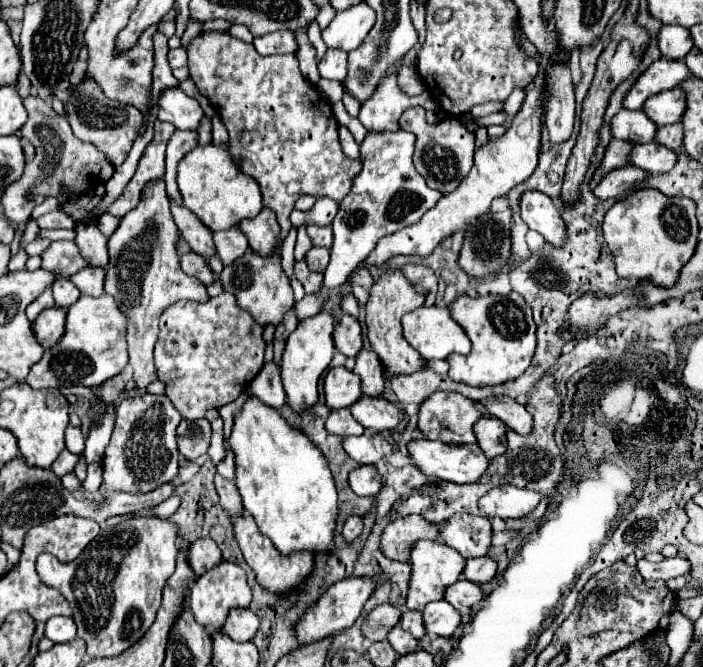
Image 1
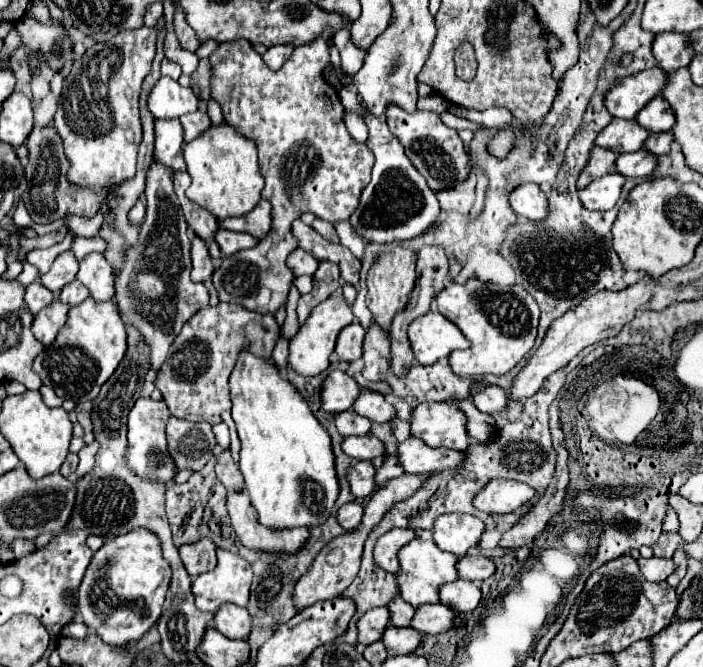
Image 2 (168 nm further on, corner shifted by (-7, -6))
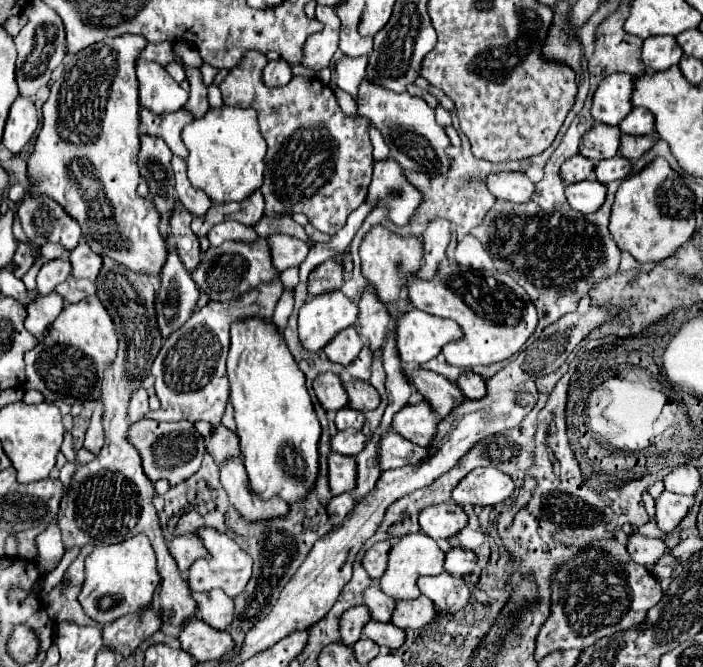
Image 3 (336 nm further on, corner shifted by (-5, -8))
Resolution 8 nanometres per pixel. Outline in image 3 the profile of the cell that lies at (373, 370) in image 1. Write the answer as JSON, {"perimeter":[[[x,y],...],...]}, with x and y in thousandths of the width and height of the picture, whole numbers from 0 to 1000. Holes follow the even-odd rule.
{"perimeter":[[[523,426],[515,438],[515,447],[509,453],[509,483],[515,489],[515,507],[526,516],[526,525],[535,525],[546,516],[546,504],[558,486],[555,468],[549,456],[538,450],[538,441],[532,438],[532,429]]]}

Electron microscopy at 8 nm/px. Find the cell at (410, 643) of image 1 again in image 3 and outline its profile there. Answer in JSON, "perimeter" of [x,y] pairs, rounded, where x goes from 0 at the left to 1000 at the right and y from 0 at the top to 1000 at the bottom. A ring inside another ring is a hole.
{"perimeter":[[[526,930],[518,942],[515,942],[515,954],[532,960],[538,969],[549,969],[549,972],[569,972],[578,960],[578,951],[575,945],[563,942],[560,936],[555,933],[535,933],[535,930]]]}

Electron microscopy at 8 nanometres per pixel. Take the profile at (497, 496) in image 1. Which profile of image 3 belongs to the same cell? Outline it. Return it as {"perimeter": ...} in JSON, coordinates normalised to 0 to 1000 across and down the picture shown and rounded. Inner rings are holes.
{"perimeter":[[[674,702],[643,738],[643,750],[651,756],[680,756],[680,759],[703,759],[717,753],[731,738],[731,723],[725,714],[706,702]]]}

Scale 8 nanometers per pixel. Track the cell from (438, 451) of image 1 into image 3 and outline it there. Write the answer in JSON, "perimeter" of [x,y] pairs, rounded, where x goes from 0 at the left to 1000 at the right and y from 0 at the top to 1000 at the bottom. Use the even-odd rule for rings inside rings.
{"perimeter":[[[552,645],[541,657],[538,669],[538,696],[543,705],[569,702],[578,696],[595,696],[609,684],[606,672],[595,672],[595,666],[583,666],[583,660],[566,654],[566,648]]]}

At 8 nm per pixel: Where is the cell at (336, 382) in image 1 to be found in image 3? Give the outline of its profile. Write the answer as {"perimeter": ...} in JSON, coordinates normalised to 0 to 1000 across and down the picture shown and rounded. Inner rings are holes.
{"perimeter":[[[472,558],[450,564],[444,582],[447,582],[447,591],[461,615],[484,615],[486,609],[495,606],[495,594],[486,582],[486,573]]]}

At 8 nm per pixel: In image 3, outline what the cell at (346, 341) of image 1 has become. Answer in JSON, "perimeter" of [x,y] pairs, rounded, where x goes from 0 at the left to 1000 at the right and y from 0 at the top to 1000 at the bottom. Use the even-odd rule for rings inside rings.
{"perimeter":[[[504,489],[489,492],[486,498],[481,498],[481,504],[475,504],[475,510],[469,510],[469,516],[464,516],[461,531],[467,534],[469,543],[481,543],[486,549],[495,549],[515,525],[515,510],[506,498]]]}

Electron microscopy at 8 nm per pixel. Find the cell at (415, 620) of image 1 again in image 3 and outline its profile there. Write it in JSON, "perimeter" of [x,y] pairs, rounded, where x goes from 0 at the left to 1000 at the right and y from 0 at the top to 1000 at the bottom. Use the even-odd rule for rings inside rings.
{"perimeter":[[[526,879],[518,888],[518,909],[523,909],[526,924],[538,933],[555,933],[558,915],[563,909],[563,900],[555,900],[538,879]]]}

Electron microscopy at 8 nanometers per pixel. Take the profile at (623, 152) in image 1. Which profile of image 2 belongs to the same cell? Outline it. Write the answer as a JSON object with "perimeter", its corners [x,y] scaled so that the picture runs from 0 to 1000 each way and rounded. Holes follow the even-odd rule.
{"perimeter":[[[845,219],[845,225],[839,228],[839,243],[831,252],[831,258],[822,267],[822,282],[831,285],[831,279],[836,279],[839,267],[856,267],[859,261],[871,258],[871,243],[876,243],[876,231],[871,231],[868,225],[853,225],[853,219]]]}

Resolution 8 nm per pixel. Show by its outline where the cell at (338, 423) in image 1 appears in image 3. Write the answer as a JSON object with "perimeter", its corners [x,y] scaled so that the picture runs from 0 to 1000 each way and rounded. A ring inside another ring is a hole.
{"perimeter":[[[484,612],[478,618],[478,642],[492,645],[492,642],[506,642],[512,645],[518,639],[518,618],[501,615],[501,612]]]}

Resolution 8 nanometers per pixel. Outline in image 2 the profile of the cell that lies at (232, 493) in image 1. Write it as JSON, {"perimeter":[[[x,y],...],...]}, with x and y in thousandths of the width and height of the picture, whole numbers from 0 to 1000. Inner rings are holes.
{"perimeter":[[[319,675],[310,690],[307,690],[307,714],[310,720],[319,726],[319,732],[324,738],[336,738],[336,735],[347,735],[347,720],[344,711],[339,705],[339,699],[330,693],[327,687],[327,675]]]}

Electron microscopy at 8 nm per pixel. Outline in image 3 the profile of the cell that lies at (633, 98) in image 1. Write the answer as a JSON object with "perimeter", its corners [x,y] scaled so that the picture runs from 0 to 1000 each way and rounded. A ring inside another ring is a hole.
{"perimeter":[[[885,108],[862,114],[845,141],[842,177],[865,189],[879,189],[879,183],[899,165],[899,135],[902,114]]]}

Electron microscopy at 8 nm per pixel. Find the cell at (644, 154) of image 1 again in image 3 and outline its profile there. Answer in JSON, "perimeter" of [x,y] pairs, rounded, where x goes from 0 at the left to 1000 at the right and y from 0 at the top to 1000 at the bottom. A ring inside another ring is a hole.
{"perimeter":[[[873,234],[868,240],[856,240],[845,249],[845,261],[848,261],[848,270],[853,276],[865,276],[865,273],[873,273],[873,270],[888,270],[899,261],[899,246],[896,240],[885,237],[885,234]]]}

